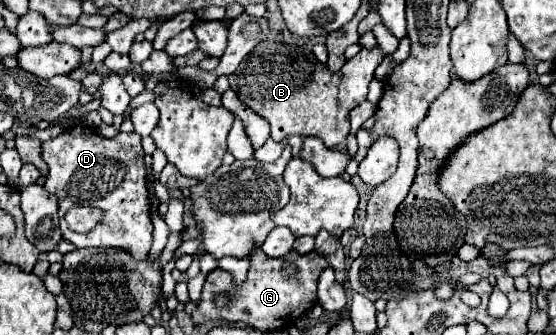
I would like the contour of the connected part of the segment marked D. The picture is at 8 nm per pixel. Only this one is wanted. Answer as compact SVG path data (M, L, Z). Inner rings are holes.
M75 125L65 129L55 139L41 145L41 157L49 165L49 175L43 183L59 199L59 219L63 239L75 247L123 247L137 259L145 259L151 249L153 223L149 213L149 191L147 191L147 169L143 163L145 151L141 147L141 135L117 133L105 139L97 129L89 125ZM75 205L99 207L105 211L105 221L93 227L89 233L75 233L65 223L67 209Z

